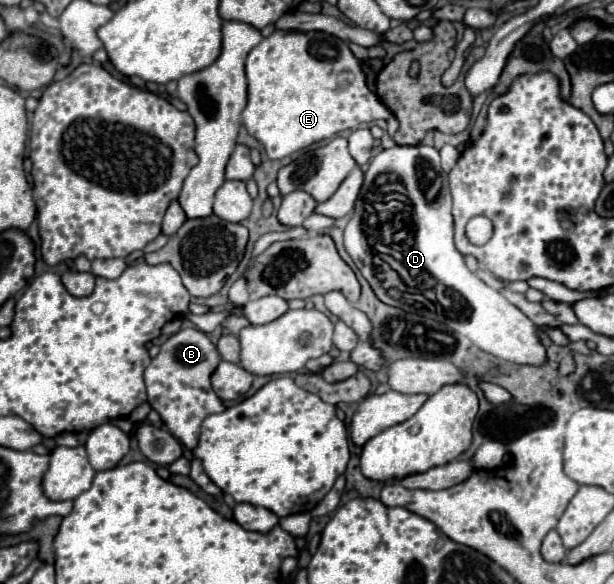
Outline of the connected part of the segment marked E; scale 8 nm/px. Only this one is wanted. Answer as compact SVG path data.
M276 30L250 50L246 58L246 78L248 104L242 112L242 122L248 134L252 134L264 146L270 160L286 158L314 142L328 140L338 132L358 128L360 124L368 124L378 118L390 118L390 110L376 98L376 94L368 90L362 64L350 52L348 44L322 32L302 34Z

